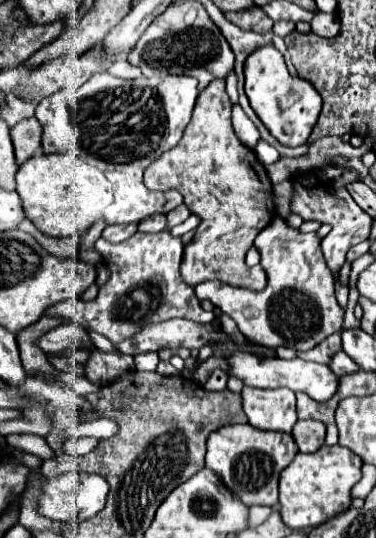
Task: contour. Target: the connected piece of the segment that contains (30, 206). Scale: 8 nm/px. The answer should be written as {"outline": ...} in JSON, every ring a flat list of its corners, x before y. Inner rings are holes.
{"outline":[[35,154,17,170,17,194,21,196,25,216,47,236,67,238,73,234,85,234,111,204,111,182,101,170,95,170,87,162,75,158,73,154]]}

